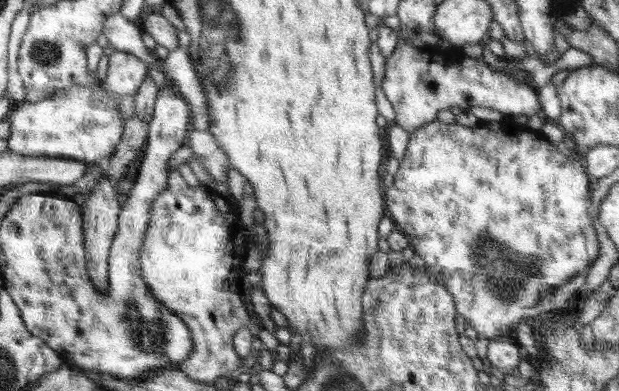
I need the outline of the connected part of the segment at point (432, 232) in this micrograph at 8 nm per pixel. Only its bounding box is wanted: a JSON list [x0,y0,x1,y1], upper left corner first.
[384,119,600,340]

